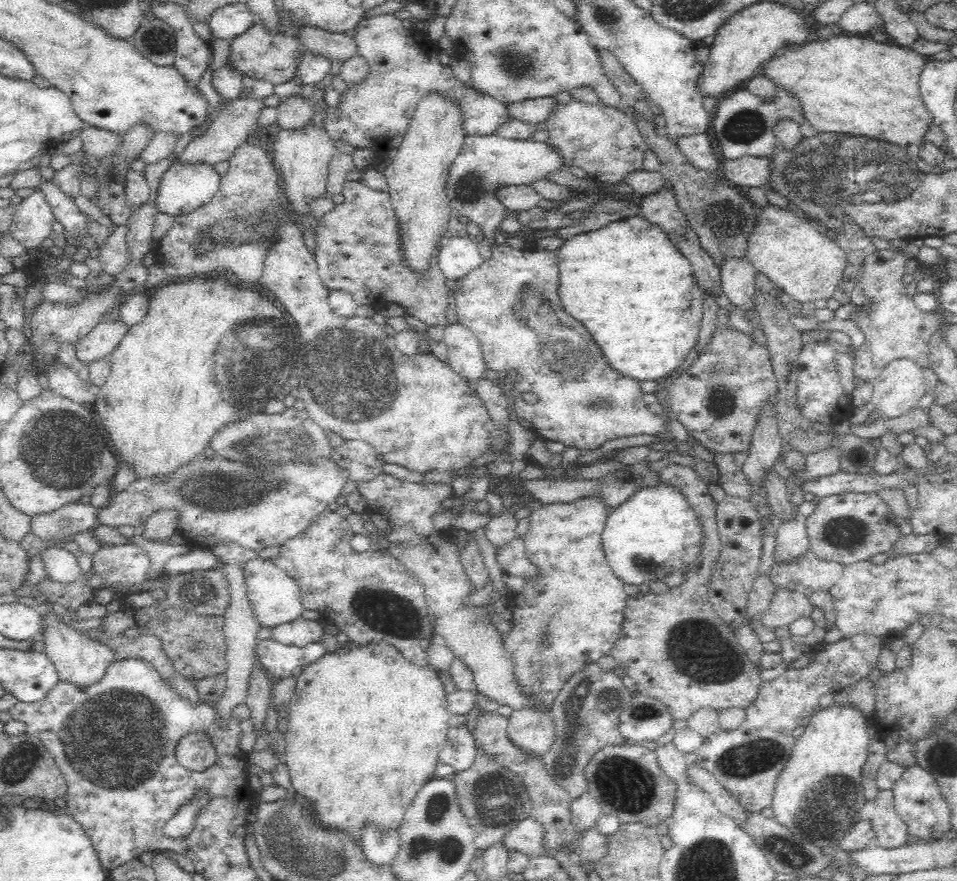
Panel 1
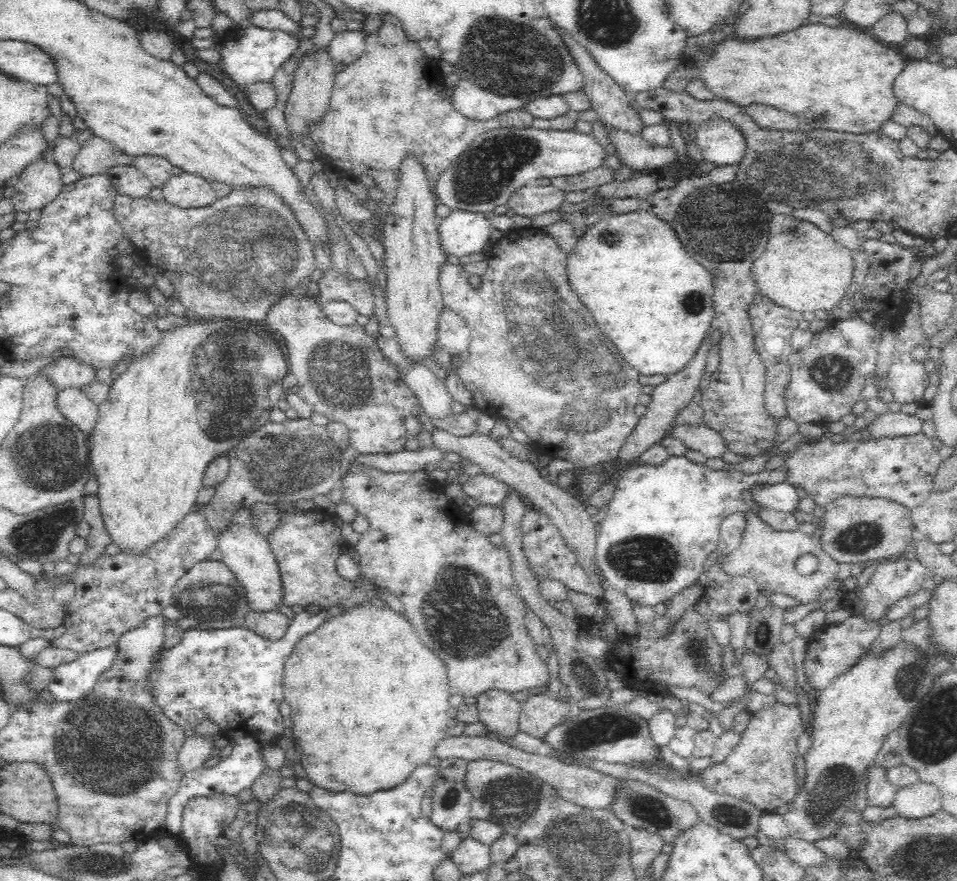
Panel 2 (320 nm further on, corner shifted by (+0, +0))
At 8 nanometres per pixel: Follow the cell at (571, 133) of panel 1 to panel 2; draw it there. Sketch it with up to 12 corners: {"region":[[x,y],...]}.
{"region":[[622,129],[610,130],[619,163],[630,170],[659,170],[678,159]]}

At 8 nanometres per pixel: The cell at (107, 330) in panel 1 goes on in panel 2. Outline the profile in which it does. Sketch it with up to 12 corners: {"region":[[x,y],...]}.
{"region":[[60,355],[38,371],[56,389],[82,388],[97,369],[72,355]]}

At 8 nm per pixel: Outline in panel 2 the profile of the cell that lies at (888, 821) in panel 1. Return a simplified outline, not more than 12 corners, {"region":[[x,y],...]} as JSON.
{"region":[[886,768],[867,769],[868,805],[891,808],[899,788]]}

